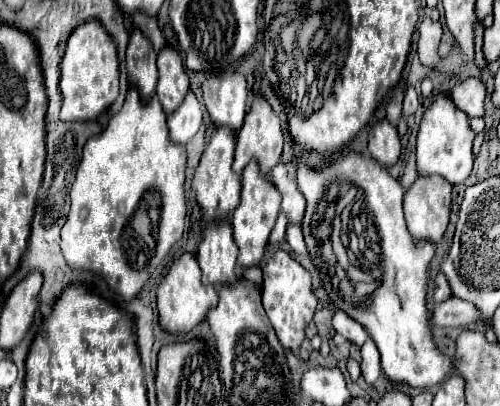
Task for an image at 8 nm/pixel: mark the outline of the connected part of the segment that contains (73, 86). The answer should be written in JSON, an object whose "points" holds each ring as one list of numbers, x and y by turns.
{"points":[[89,20,79,24,69,40,67,50,61,60,61,120,95,120,103,110,107,110,117,94,119,94,119,60,117,60,117,44,105,32,105,28,97,20]]}

